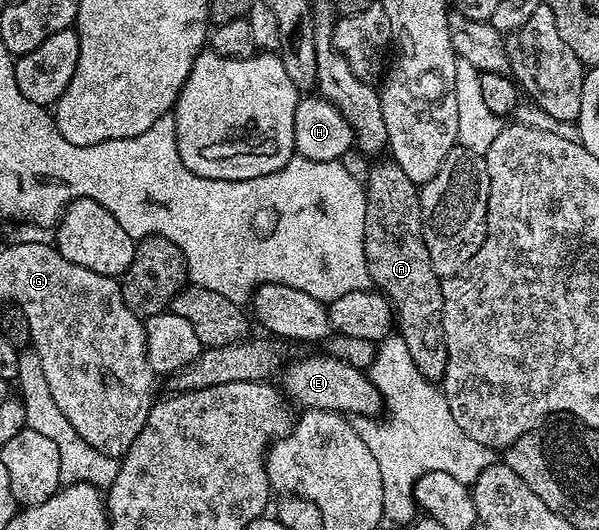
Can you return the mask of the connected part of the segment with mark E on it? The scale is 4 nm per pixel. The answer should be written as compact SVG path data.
M326 354L303 356L300 360L292 359L281 373L282 391L288 401L300 409L325 410L356 416L378 417L384 411L383 395L373 386L370 375L362 368L354 368L337 358Z

